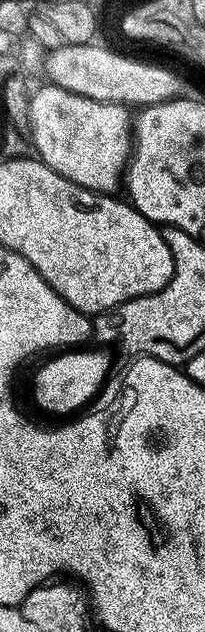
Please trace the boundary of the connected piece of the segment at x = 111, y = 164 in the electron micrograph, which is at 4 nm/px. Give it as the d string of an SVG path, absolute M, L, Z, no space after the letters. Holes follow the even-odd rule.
M45 84L46 86L33 91L30 101L30 122L32 126L32 142L36 146L35 153L40 161L47 164L50 169L57 170L72 182L85 186L87 190L97 192L115 191L115 186L122 182L121 167L131 157L132 135L134 120L129 107L119 102L104 102L90 100L88 96L82 97L62 89L60 86ZM72 142L88 142L88 150L74 150Z

